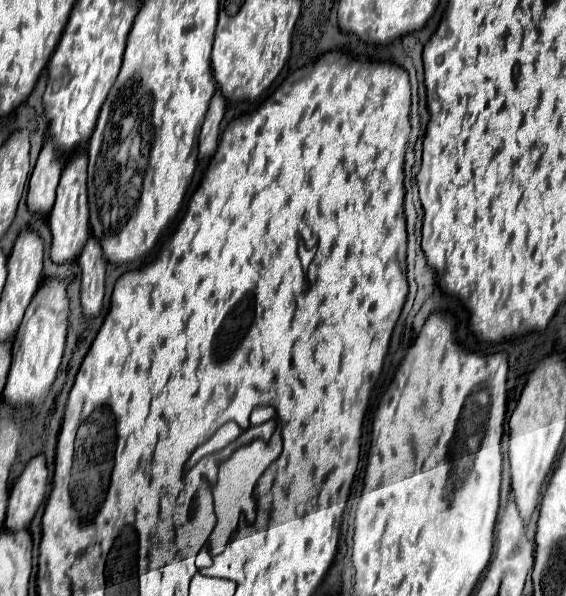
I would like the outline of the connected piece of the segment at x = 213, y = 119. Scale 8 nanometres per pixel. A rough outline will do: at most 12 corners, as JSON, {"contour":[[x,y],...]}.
{"contour":[[217,89],[199,133],[199,157],[215,153],[225,99]]}

